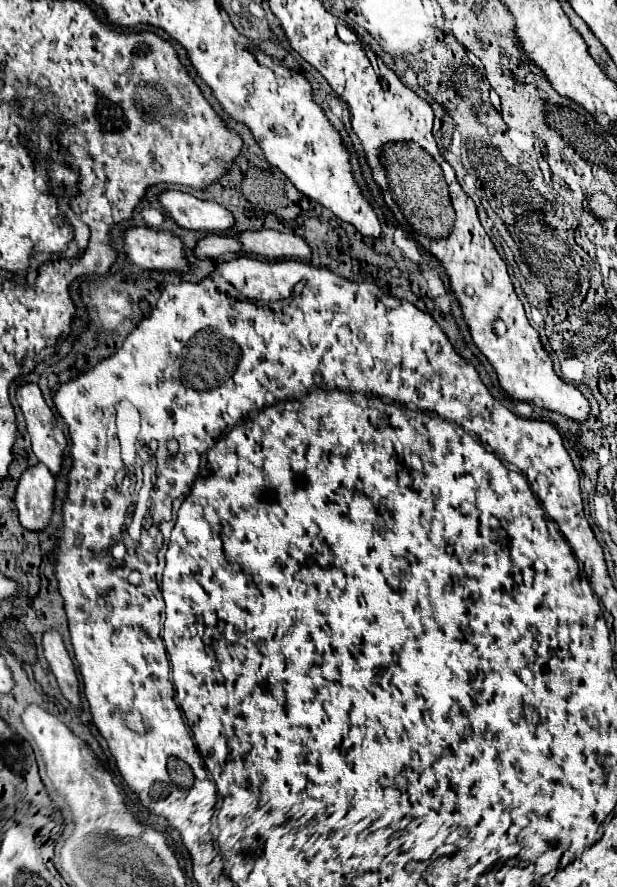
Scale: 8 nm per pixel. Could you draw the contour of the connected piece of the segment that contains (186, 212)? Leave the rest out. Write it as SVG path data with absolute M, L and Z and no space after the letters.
M162 191L160 205L180 227L194 231L226 231L234 225L234 217L218 203L198 199L182 191Z

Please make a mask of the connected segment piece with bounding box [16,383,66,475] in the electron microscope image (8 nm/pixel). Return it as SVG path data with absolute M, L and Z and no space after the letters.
M36 383L20 385L16 391L18 405L26 419L26 431L32 441L32 451L40 463L44 463L54 475L60 471L62 453L66 449L66 437L46 405L40 387Z

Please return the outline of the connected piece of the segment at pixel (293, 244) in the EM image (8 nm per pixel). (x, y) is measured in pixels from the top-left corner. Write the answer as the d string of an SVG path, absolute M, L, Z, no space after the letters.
M244 231L236 235L242 253L260 255L264 259L310 259L308 243L298 235L280 231Z

